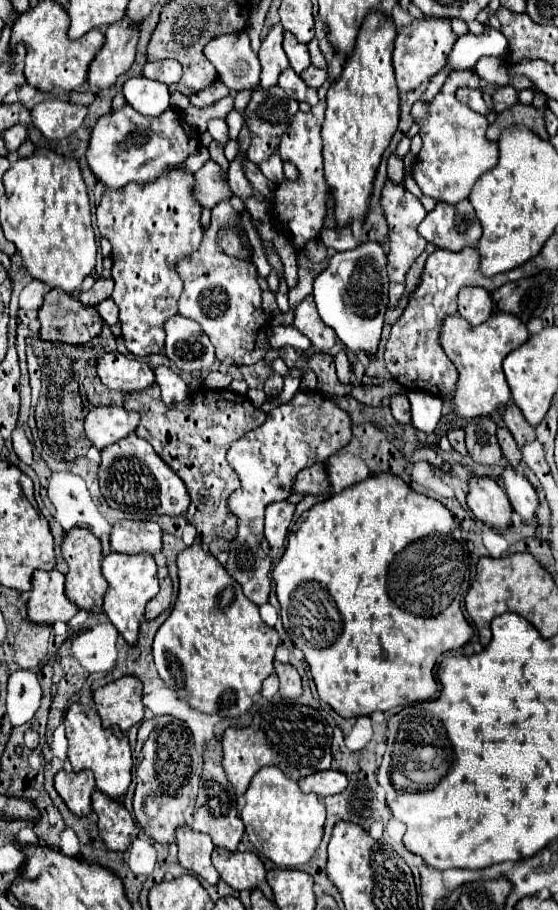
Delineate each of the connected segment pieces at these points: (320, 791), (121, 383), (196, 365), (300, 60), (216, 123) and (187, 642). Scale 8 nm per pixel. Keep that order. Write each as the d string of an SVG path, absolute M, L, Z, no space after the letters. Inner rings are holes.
M328 769L328 771L318 771L308 777L302 777L298 785L304 793L316 793L318 797L328 797L344 791L348 785L348 779L342 771Z
M104 353L96 361L96 371L100 375L100 381L114 391L130 393L130 391L142 391L154 383L154 371L136 359L124 357L122 353Z
M174 315L164 325L166 355L180 369L188 373L204 373L214 363L214 347L204 331L182 315Z
M284 31L284 51L288 55L290 67L296 73L302 73L310 65L310 53L304 43L298 43L290 31Z
M210 119L208 121L208 133L214 139L218 139L222 145L226 145L230 141L230 137L228 137L228 125L226 125L224 119Z
M198 541L178 555L178 577L178 599L170 617L156 631L152 643L158 675L196 711L216 713L222 717L238 717L252 707L252 697L260 691L262 681L274 671L272 659L278 647L278 633L260 619L258 605L246 599L242 587L226 573L214 555L202 551Z

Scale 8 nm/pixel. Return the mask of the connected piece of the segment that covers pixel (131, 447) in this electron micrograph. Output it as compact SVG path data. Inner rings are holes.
M128 435L112 447L104 447L102 463L98 467L100 491L112 509L136 513L140 517L156 515L182 515L190 505L184 481L160 459L154 447L136 435Z

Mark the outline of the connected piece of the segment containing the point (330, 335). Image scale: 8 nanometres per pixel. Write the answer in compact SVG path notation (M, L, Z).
M308 295L298 307L296 307L296 317L294 325L314 343L316 349L330 349L336 343L336 333L332 327L328 327L320 315L316 315L316 303L312 295Z

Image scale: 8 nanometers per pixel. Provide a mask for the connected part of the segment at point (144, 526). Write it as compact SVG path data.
M116 521L110 531L110 547L120 553L162 551L162 529L154 521Z

